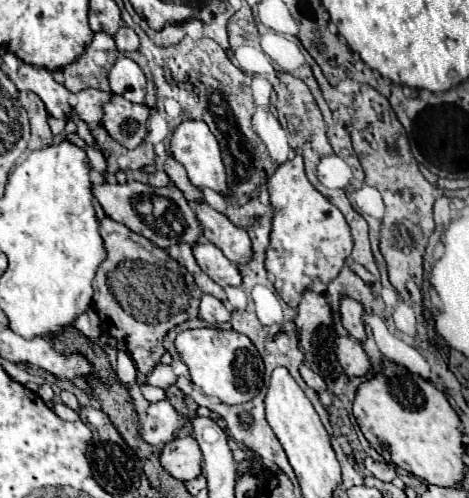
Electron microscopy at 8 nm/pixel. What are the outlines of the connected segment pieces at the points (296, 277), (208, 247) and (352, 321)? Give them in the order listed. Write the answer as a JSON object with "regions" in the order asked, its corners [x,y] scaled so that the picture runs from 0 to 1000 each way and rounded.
{"regions":[[[[627,313],[588,337],[571,361],[571,382],[588,430],[580,446],[576,498],[567,510],[567,542],[593,594],[614,614],[631,618],[648,582],[678,566],[699,570],[725,550],[733,522],[751,502],[746,454],[738,450],[729,426],[661,369],[640,313]]],[[[426,486],[414,498],[414,514],[426,530],[426,538],[469,574],[512,574],[516,554],[507,534],[499,534],[469,498],[452,494],[448,486]]],[[[729,598],[725,631],[729,631],[729,651],[746,667],[746,675],[776,687],[780,683],[780,651],[772,643],[772,635],[776,635],[772,610],[751,598]]]]}

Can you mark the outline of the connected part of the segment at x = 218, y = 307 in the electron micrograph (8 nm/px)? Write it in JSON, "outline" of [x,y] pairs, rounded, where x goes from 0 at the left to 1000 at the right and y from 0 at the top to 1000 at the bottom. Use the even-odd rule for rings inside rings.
{"outline":[[[435,590],[426,598],[426,639],[439,643],[443,651],[473,651],[490,643],[490,622],[482,622],[482,614],[465,602],[452,598],[448,590]]]}

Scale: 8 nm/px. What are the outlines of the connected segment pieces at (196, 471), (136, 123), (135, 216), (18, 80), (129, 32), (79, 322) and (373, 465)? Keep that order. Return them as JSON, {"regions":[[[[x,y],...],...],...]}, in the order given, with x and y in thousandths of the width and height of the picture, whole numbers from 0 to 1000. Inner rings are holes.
{"regions":[[[[409,876],[375,880],[371,888],[354,892],[341,912],[341,928],[371,960],[409,964],[431,956],[431,908]]],[[[252,189],[222,213],[217,249],[230,269],[269,297],[290,297],[311,277],[316,213],[281,209]]],[[[222,365],[209,373],[196,373],[196,382],[209,406],[217,410],[222,426],[239,442],[273,454],[281,466],[316,478],[324,490],[341,494],[345,502],[384,486],[397,486],[405,494],[426,486],[431,454],[380,378],[328,378],[303,365],[269,365],[269,369]]],[[[47,129],[30,153],[30,169],[68,181],[90,197],[98,221],[119,237],[141,237],[149,225],[149,185],[111,157],[107,141]]],[[[260,52],[260,56],[252,60],[252,68],[243,72],[243,84],[247,84],[247,92],[252,92],[256,104],[294,100],[294,92],[299,92],[290,64],[286,64],[281,56],[273,56],[273,52]]],[[[188,614],[188,622],[179,631],[171,631],[171,639],[162,639],[158,655],[188,675],[192,683],[209,683],[217,671],[217,655],[213,655],[213,639],[205,639],[205,622],[196,622],[196,614]]],[[[780,920],[776,924],[780,940],[806,960],[806,964],[819,964],[819,968],[836,968],[844,960],[844,936],[840,932],[827,932],[827,928],[802,928],[793,920]]]]}

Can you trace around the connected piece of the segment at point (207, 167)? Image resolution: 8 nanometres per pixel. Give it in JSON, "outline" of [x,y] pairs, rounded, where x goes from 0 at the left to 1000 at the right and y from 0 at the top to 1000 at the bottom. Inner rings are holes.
{"outline":[[[392,241],[362,285],[362,305],[371,309],[371,317],[397,337],[401,357],[409,365],[409,373],[418,378],[452,378],[469,390],[490,390],[486,365],[482,365],[482,337],[473,325],[473,309],[469,309],[469,293],[461,285],[461,273],[448,265],[439,245],[418,245],[418,241]]]}

